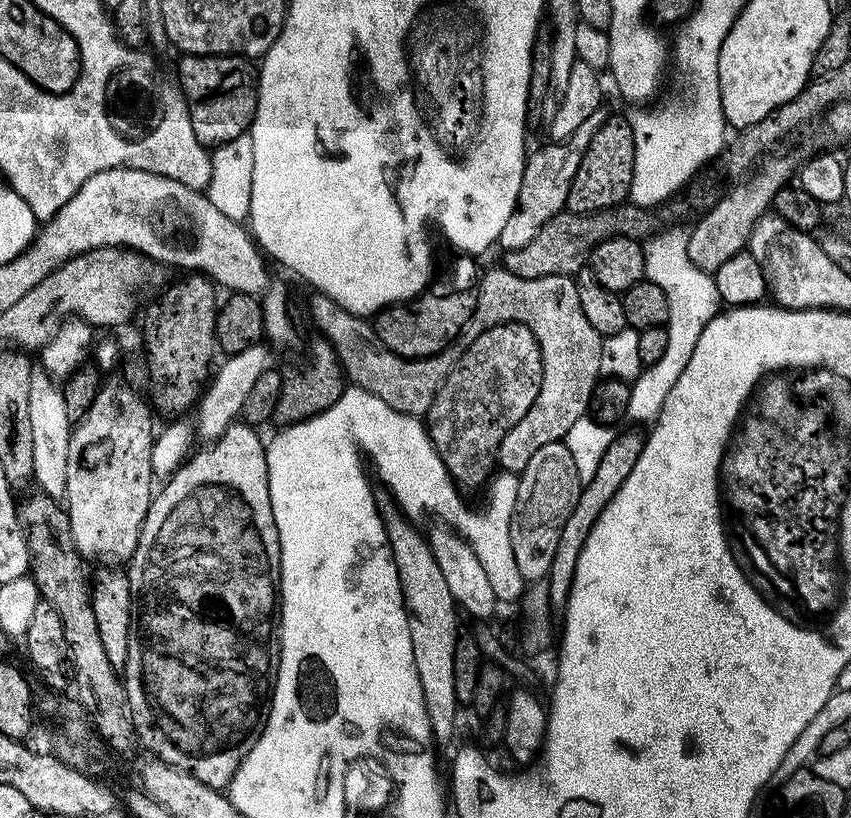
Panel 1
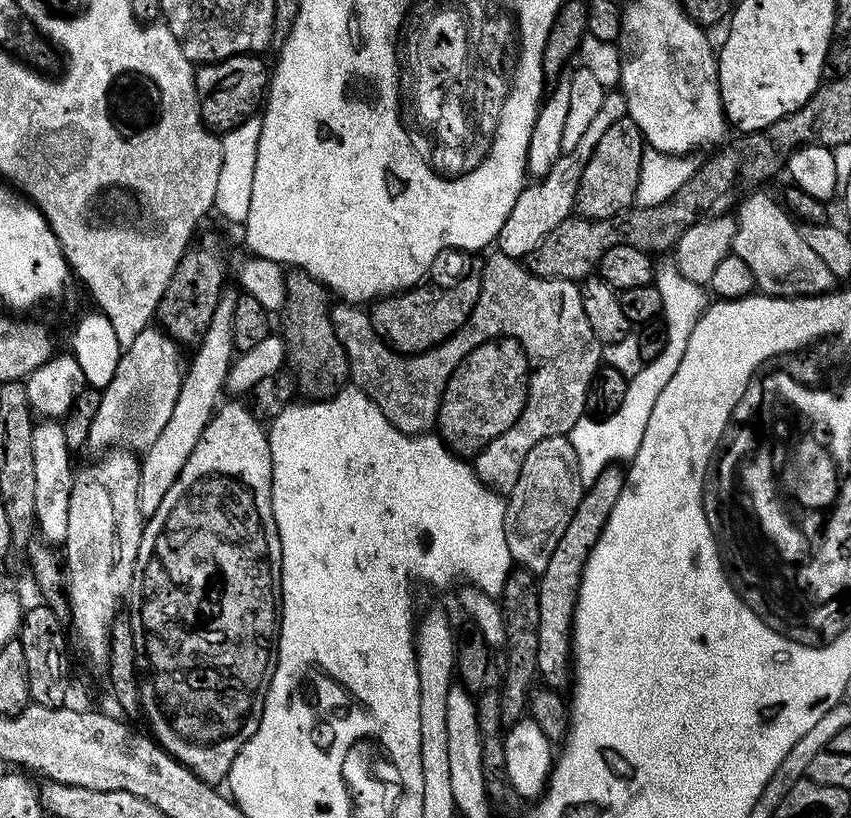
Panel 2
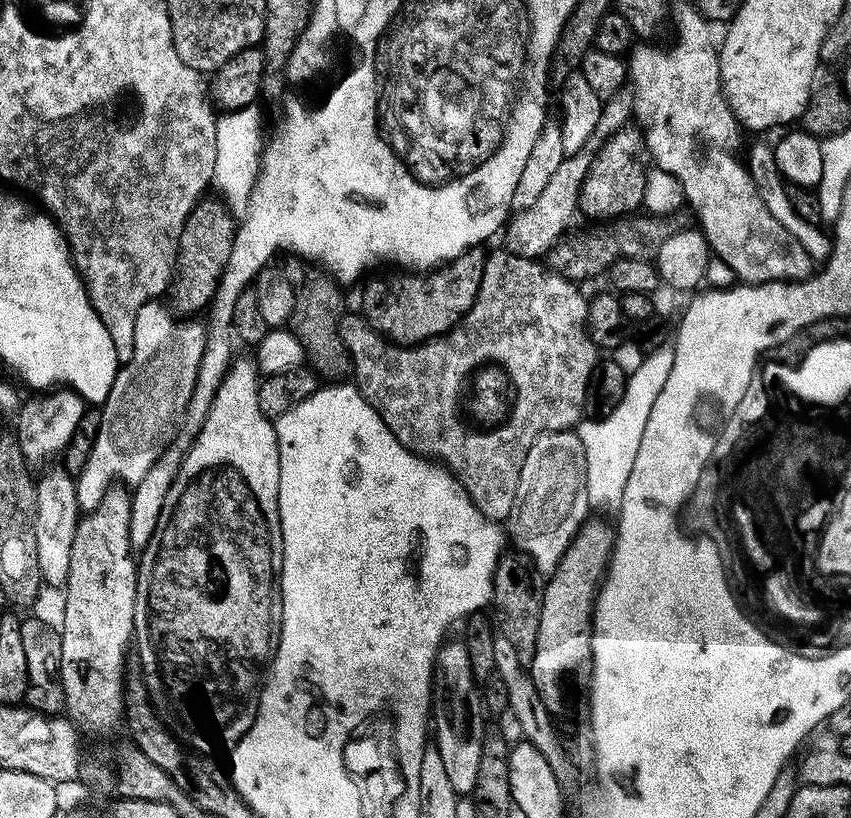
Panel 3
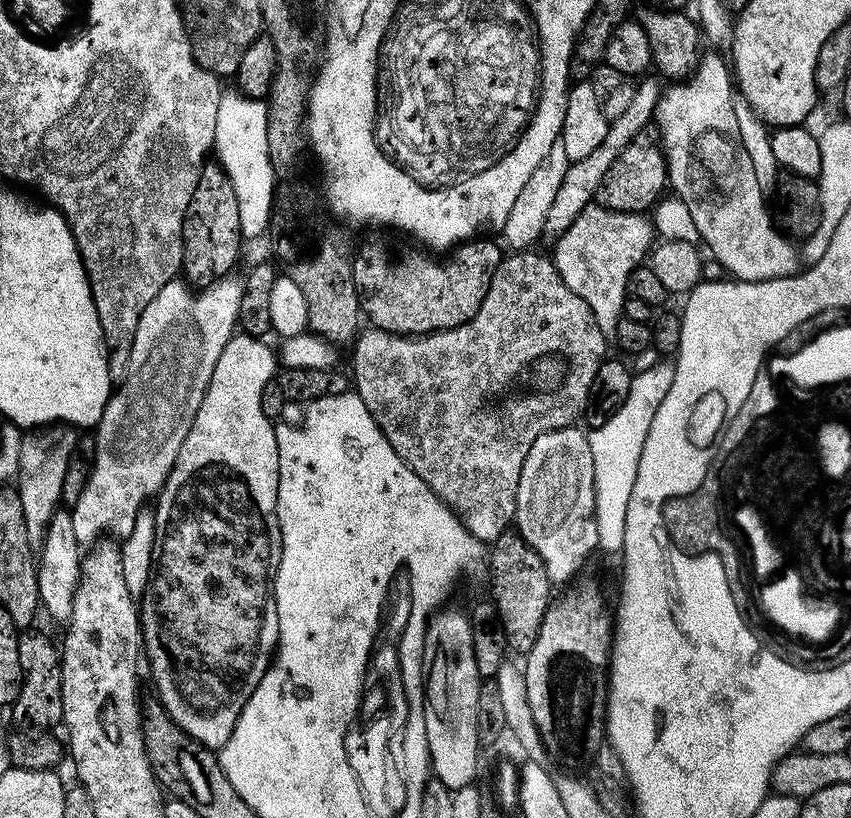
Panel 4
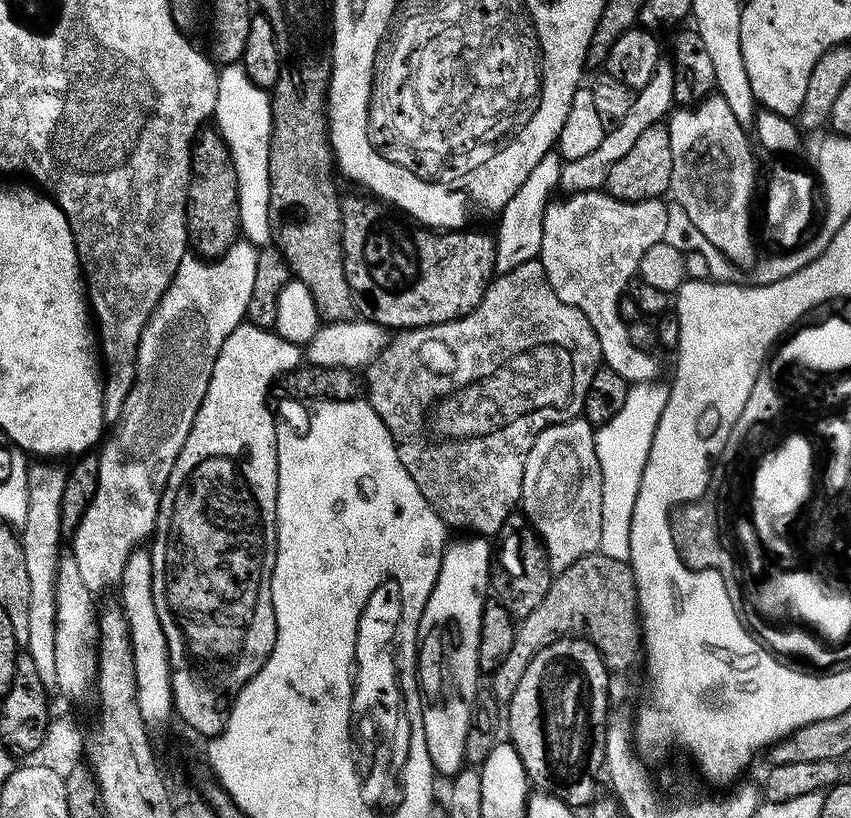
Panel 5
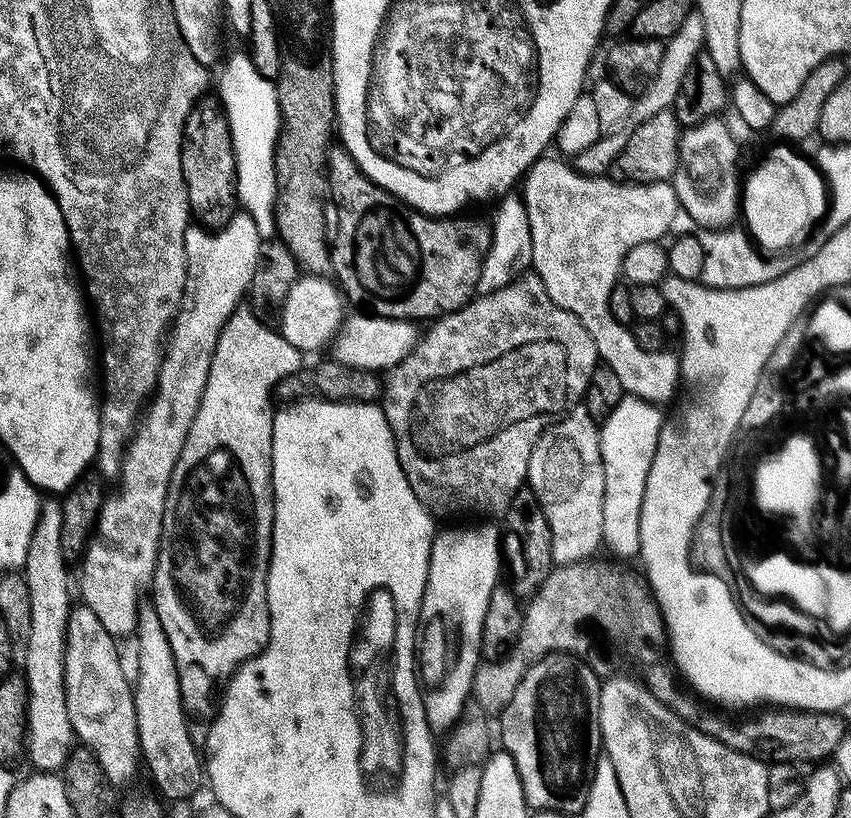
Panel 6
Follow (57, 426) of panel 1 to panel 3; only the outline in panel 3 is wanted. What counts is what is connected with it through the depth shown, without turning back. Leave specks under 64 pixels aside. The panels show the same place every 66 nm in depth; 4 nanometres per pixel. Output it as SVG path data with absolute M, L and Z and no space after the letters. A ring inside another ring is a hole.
M56 467L35 483L35 522L38 564L40 564L43 583L49 587L62 588L67 584L70 570L70 551L77 533L80 511L77 506L75 479L63 467Z

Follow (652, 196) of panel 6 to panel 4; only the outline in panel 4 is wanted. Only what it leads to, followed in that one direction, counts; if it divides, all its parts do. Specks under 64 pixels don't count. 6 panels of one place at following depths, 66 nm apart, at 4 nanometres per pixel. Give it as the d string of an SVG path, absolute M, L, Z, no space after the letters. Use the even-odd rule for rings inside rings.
M593 202L582 209L555 240L556 249L550 252L550 259L562 282L566 282L566 286L590 306L605 334L615 333L624 297L628 295L629 274L645 263L653 247L653 221L639 212L615 212Z

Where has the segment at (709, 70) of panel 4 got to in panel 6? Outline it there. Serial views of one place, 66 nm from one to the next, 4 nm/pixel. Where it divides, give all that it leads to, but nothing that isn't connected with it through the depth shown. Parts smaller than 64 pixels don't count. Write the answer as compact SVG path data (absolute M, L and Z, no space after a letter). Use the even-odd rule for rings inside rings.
M723 119L707 120L693 128L684 128L680 134L680 161L670 183L676 190L681 209L704 230L719 230L735 225L742 212L742 176L736 167L740 164L740 148Z

